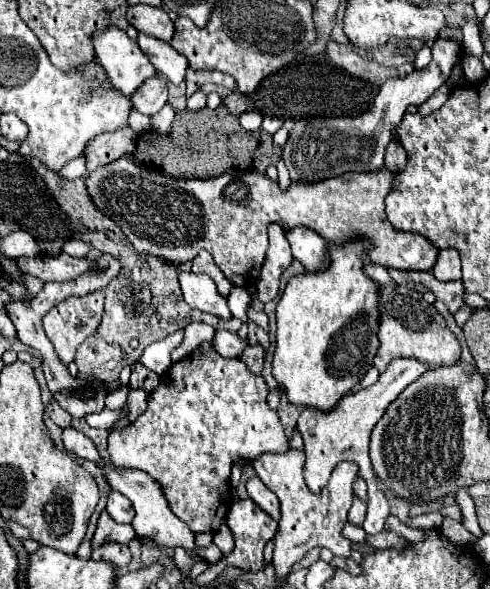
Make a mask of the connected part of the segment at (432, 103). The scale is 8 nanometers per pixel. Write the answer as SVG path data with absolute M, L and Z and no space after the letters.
M441 85L423 105L419 105L419 113L421 115L431 115L433 111L437 111L449 97L449 87L447 85Z

